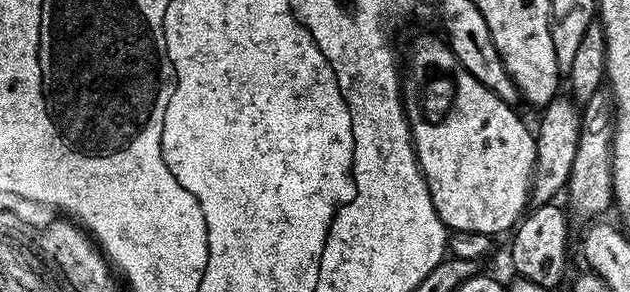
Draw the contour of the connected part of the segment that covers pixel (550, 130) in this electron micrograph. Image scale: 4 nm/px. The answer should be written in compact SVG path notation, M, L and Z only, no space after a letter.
M555 97L548 106L541 108L536 126L536 161L534 162L534 178L530 181L530 203L534 207L542 207L552 203L565 192L570 182L572 161L576 161L576 149L582 132L582 113L579 104L573 98Z

